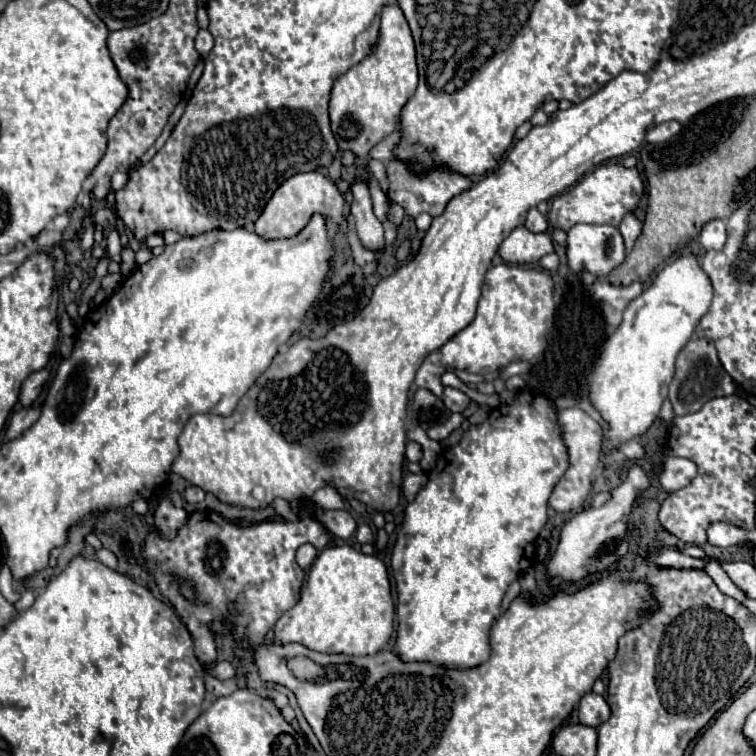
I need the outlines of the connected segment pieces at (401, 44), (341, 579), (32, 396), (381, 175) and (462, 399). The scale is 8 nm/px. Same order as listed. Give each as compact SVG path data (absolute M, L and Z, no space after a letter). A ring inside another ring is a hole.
M385 5L381 13L379 39L373 51L343 73L331 91L329 115L333 135L343 151L353 151L357 157L367 157L369 151L391 131L399 127L399 115L409 97L417 89L417 63L415 63L415 43L411 37L409 23L401 13L401 7Z
M333 545L313 561L299 601L275 625L275 639L279 643L295 641L323 653L373 655L387 645L393 617L395 605L385 563L349 545Z
M46 369L30 374L27 379L23 381L23 385L21 385L21 395L19 395L21 405L23 405L23 407L31 407L33 401L38 398L49 379L50 373Z
M370 160L368 163L368 169L372 171L373 175L378 180L383 192L387 195L389 189L389 182L385 173L385 166L382 162L378 160Z
M445 387L441 399L443 399L443 403L445 403L447 409L451 409L451 411L459 411L459 413L465 411L467 405L469 405L469 397L467 397L463 391L453 389L453 387Z

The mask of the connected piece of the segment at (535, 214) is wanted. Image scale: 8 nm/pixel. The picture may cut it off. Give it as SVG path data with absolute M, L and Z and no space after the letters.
M533 207L533 209L529 209L529 213L527 213L527 219L525 219L525 227L529 229L529 231L533 231L533 233L541 233L541 231L547 231L547 221L545 221L545 217Z

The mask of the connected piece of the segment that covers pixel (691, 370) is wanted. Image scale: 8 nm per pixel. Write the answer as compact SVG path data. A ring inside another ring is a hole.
M691 339L687 345L681 349L677 363L675 363L675 377L669 385L669 399L673 403L673 409L677 415L687 415L699 411L705 401L711 401L713 397L729 397L735 393L735 383L733 379L725 373L723 365L719 363L717 349L713 341L709 339Z

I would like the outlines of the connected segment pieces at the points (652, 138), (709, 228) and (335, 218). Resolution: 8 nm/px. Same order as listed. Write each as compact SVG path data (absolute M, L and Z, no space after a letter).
M667 121L661 125L655 125L653 129L647 131L647 141L649 143L665 143L669 141L673 135L677 135L681 131L681 125L677 121Z
M711 219L705 223L699 231L699 241L705 249L721 249L725 245L725 221L723 219Z
M319 171L297 173L289 177L289 181L283 181L277 187L277 193L273 193L273 197L269 199L269 205L265 205L261 217L255 221L255 233L265 239L293 237L307 225L313 213L321 213L325 215L327 221L339 223L343 219L343 197L337 191L335 183L323 173Z

